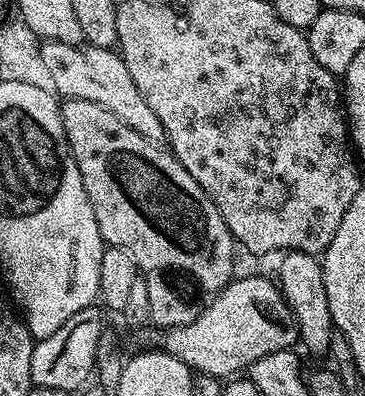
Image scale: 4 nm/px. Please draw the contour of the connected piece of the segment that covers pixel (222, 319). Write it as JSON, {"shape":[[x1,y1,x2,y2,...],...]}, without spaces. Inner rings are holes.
{"shape":[[236,276,225,288,200,308,193,323,173,327,162,334,162,348,169,355,181,359,195,373,210,377,231,379,242,371,250,370,261,355,290,349,299,341,295,316,283,298,282,288,267,277]]}

